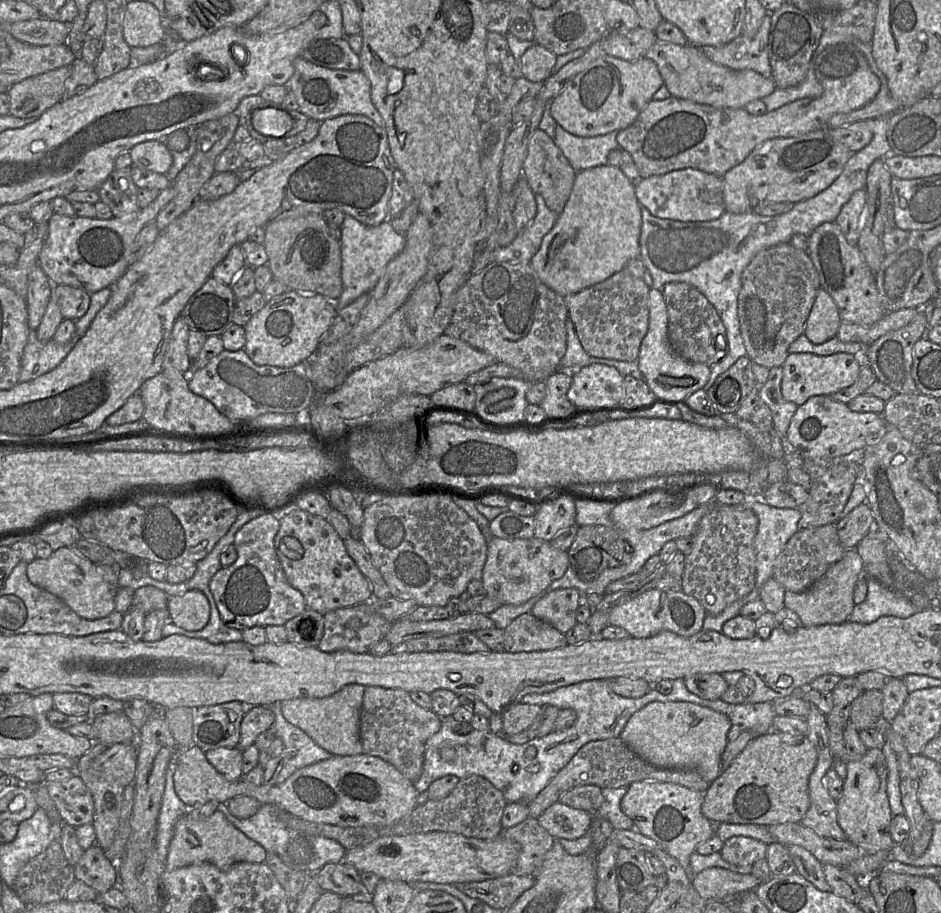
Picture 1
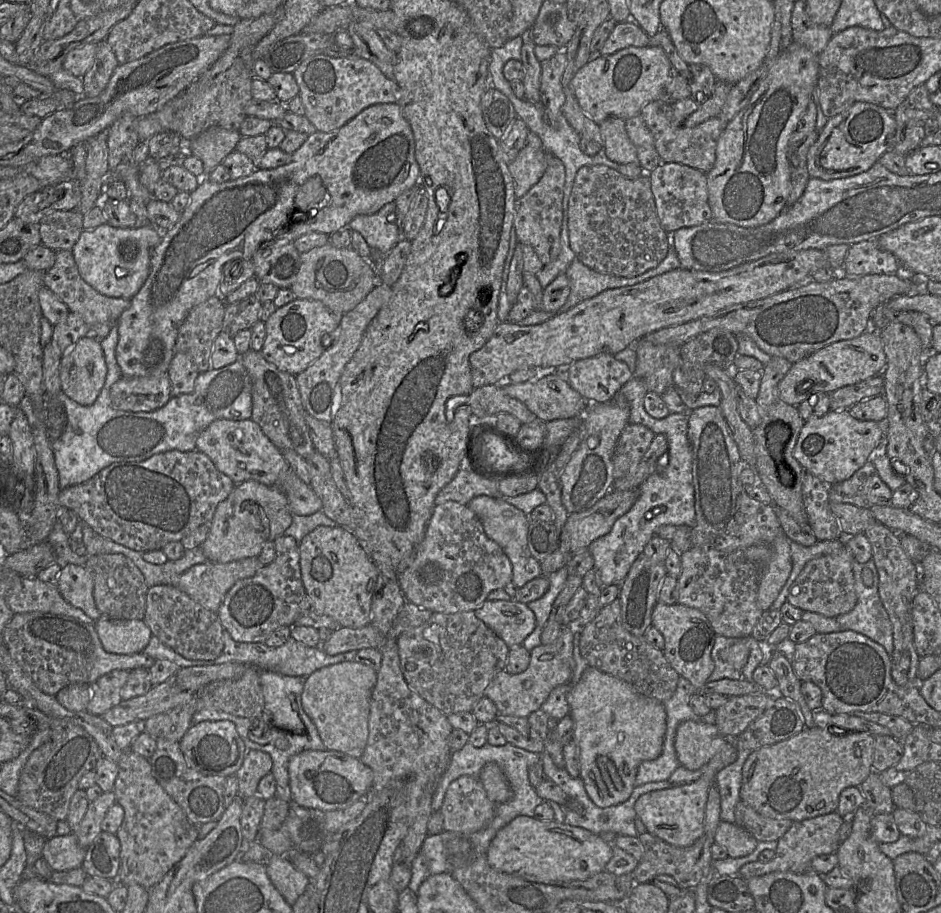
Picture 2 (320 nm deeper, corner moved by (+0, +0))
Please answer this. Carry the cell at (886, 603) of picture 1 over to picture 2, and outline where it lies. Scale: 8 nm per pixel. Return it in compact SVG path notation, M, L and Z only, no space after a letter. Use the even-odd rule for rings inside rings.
M864 569L863 584L855 586L857 601L848 613L835 619L845 630L853 630L885 648L889 655L894 650L893 626L879 595L878 572Z

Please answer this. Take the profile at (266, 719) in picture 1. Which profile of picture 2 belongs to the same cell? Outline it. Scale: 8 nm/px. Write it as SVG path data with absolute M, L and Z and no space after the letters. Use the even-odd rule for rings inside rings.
M254 749L248 750L241 767L235 774L239 784L239 795L246 799L258 794L260 780L271 773L272 767L272 758L268 753Z

